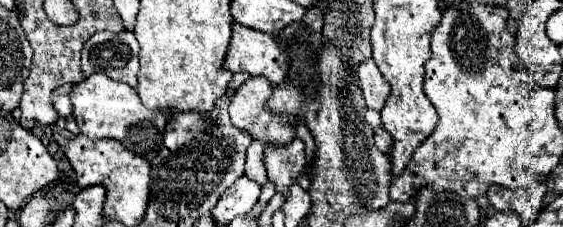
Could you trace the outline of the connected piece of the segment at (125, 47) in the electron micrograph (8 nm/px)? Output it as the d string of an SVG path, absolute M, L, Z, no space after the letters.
M122 30L118 34L114 32L96 32L82 48L82 72L84 76L92 76L96 72L102 72L106 76L110 76L112 80L118 80L118 82L124 82L132 88L136 88L138 80L136 80L136 74L138 74L138 40L134 38L134 34L130 30Z

